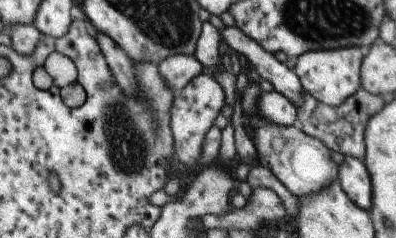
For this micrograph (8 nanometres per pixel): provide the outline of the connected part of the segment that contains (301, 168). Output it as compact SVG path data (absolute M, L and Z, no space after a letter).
M240 65L235 70L235 93L241 93L242 114L245 113L254 127L253 145L259 161L275 176L277 181L288 193L295 197L305 197L316 194L321 188L327 187L329 181L335 180L338 165L331 161L330 151L318 140L304 134L298 126L276 126L259 119L254 110L254 102L258 98L259 87L247 81L246 65Z

